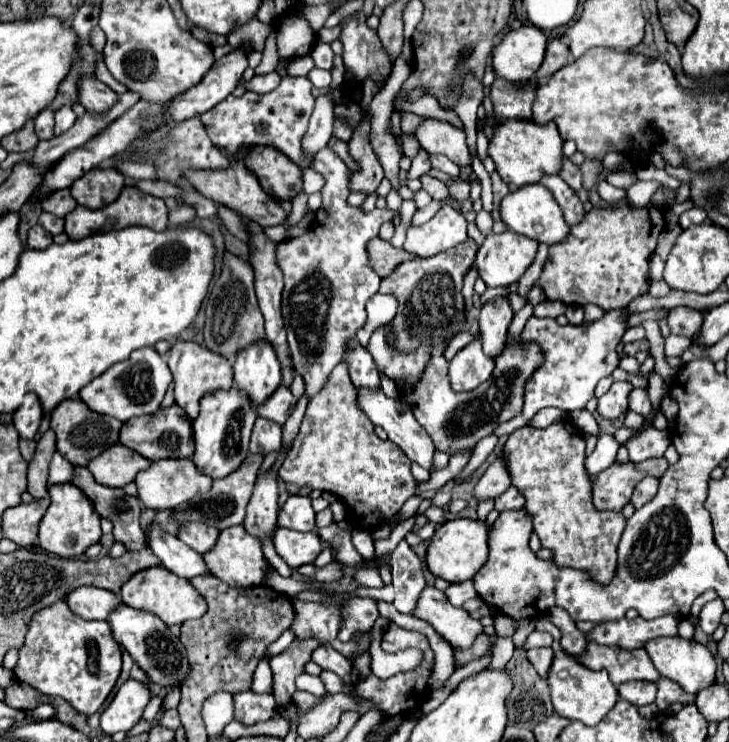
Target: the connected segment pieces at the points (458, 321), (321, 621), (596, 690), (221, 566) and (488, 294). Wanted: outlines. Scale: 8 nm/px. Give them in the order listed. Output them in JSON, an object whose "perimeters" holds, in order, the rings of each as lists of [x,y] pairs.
{"perimeters":[[[[472,239],[428,257],[424,261],[412,259],[402,261],[392,275],[384,277],[380,283],[380,293],[390,293],[398,301],[398,313],[390,321],[394,339],[390,345],[398,351],[412,351],[420,347],[424,341],[444,341],[448,343],[456,333],[460,333],[466,325],[466,305],[460,293],[462,279],[474,263],[474,255],[478,245]]],[[[292,597],[292,605],[296,609],[292,629],[298,639],[316,637],[324,645],[336,639],[342,627],[342,607],[324,607],[320,603],[300,601],[298,597]]],[[[558,641],[552,645],[554,649],[554,663],[548,673],[548,685],[552,691],[552,705],[556,713],[572,721],[582,721],[584,725],[598,725],[608,711],[614,707],[618,697],[618,687],[608,679],[608,673],[604,669],[592,671],[584,665],[580,665],[574,657],[570,657]]],[[[236,525],[236,527],[228,527],[228,529],[222,529],[220,535],[218,535],[218,541],[216,545],[206,551],[204,555],[204,563],[208,567],[208,571],[226,581],[228,585],[240,585],[240,587],[252,587],[252,585],[262,585],[266,583],[266,573],[268,573],[268,563],[266,563],[266,557],[262,553],[262,547],[260,547],[260,541],[250,535],[242,525]]],[[[509,286],[487,288],[485,293],[480,297],[480,302],[482,305],[496,297],[507,297],[509,295]]]]}

